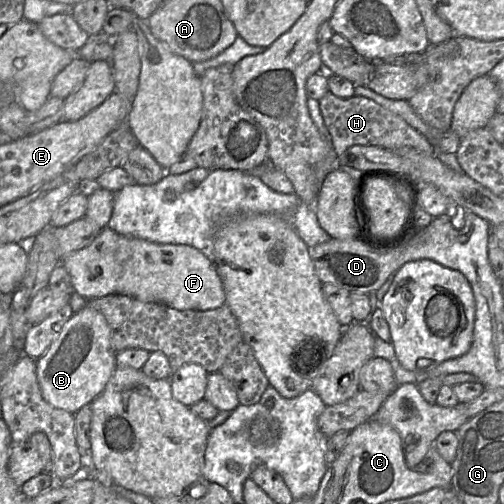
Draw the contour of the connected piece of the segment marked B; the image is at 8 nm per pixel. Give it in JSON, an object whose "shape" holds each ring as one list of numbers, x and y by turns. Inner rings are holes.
{"shape":[[85,306,74,313,46,352,36,360,36,375,44,400,73,414,94,401,117,368,116,351,110,337,110,327,99,311]]}

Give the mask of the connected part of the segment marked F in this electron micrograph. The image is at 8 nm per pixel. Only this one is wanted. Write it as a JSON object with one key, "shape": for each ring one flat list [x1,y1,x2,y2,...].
{"shape":[[109,227,100,231,93,242,61,260,70,274,74,290,86,299,101,298,108,294,122,294,143,302,162,303,180,311,206,311,225,304,226,294,208,252,186,244,158,244,147,240,125,236]]}

